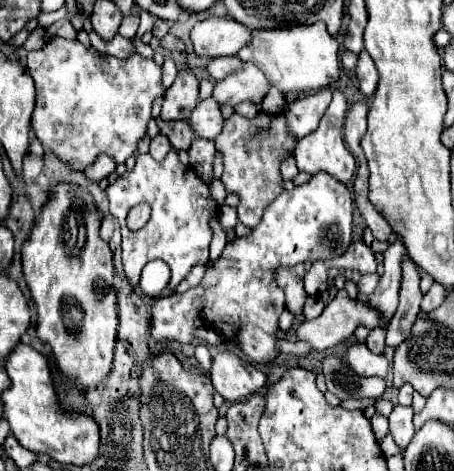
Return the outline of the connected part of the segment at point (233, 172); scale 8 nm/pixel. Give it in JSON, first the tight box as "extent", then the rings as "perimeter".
{"extent":[214,113,296,225],"perimeter":[[[234,113],[230,119],[226,119],[224,131],[220,137],[214,139],[216,151],[222,155],[224,163],[224,173],[222,173],[222,183],[226,187],[226,193],[236,193],[240,203],[238,203],[238,219],[244,225],[256,225],[260,221],[262,211],[268,203],[272,203],[278,193],[282,193],[282,177],[280,177],[280,163],[292,155],[296,141],[292,135],[286,131],[288,127],[284,125],[284,115],[268,115],[268,127],[256,129],[254,121],[248,121],[246,117]]]}

